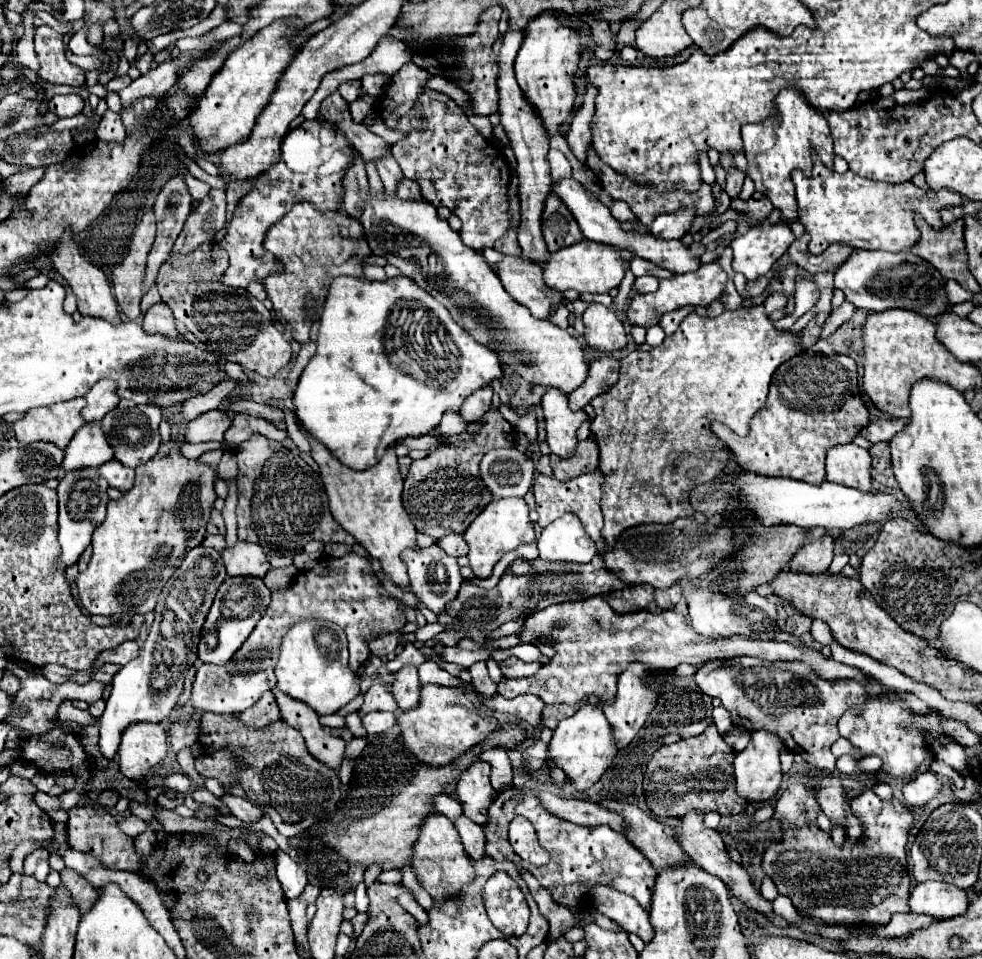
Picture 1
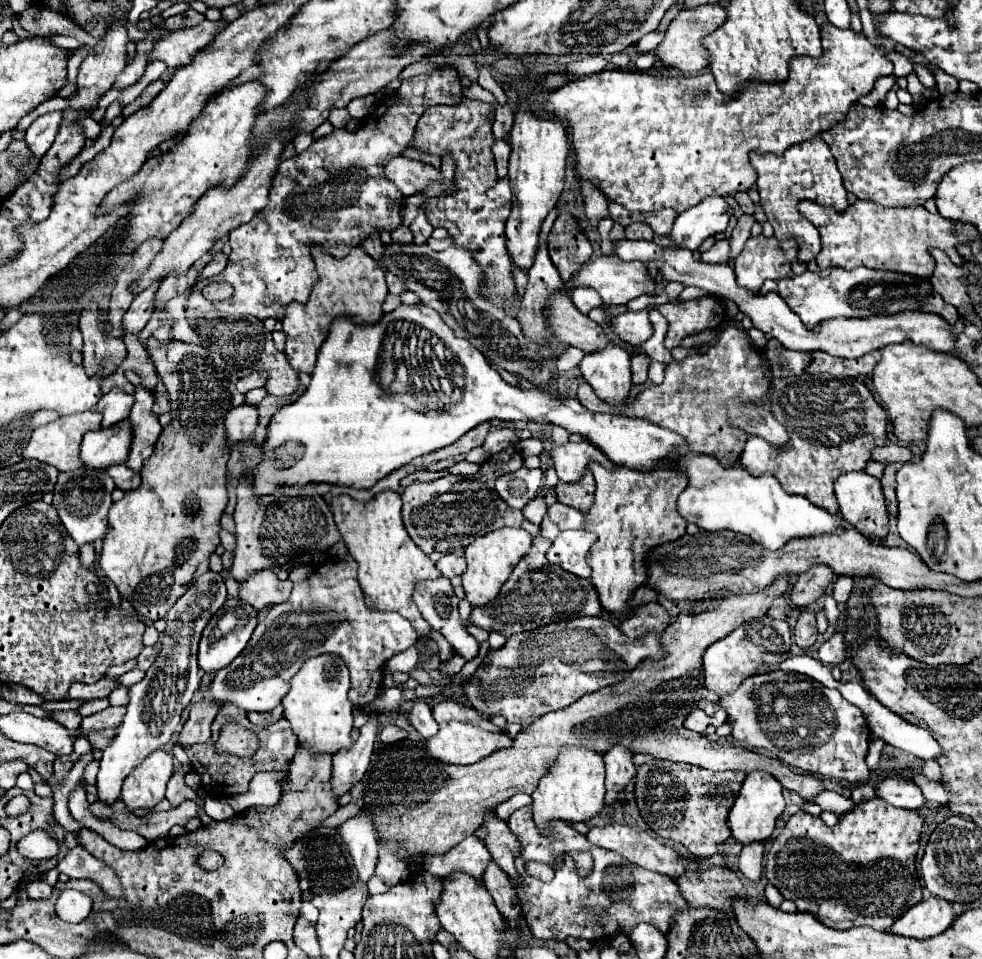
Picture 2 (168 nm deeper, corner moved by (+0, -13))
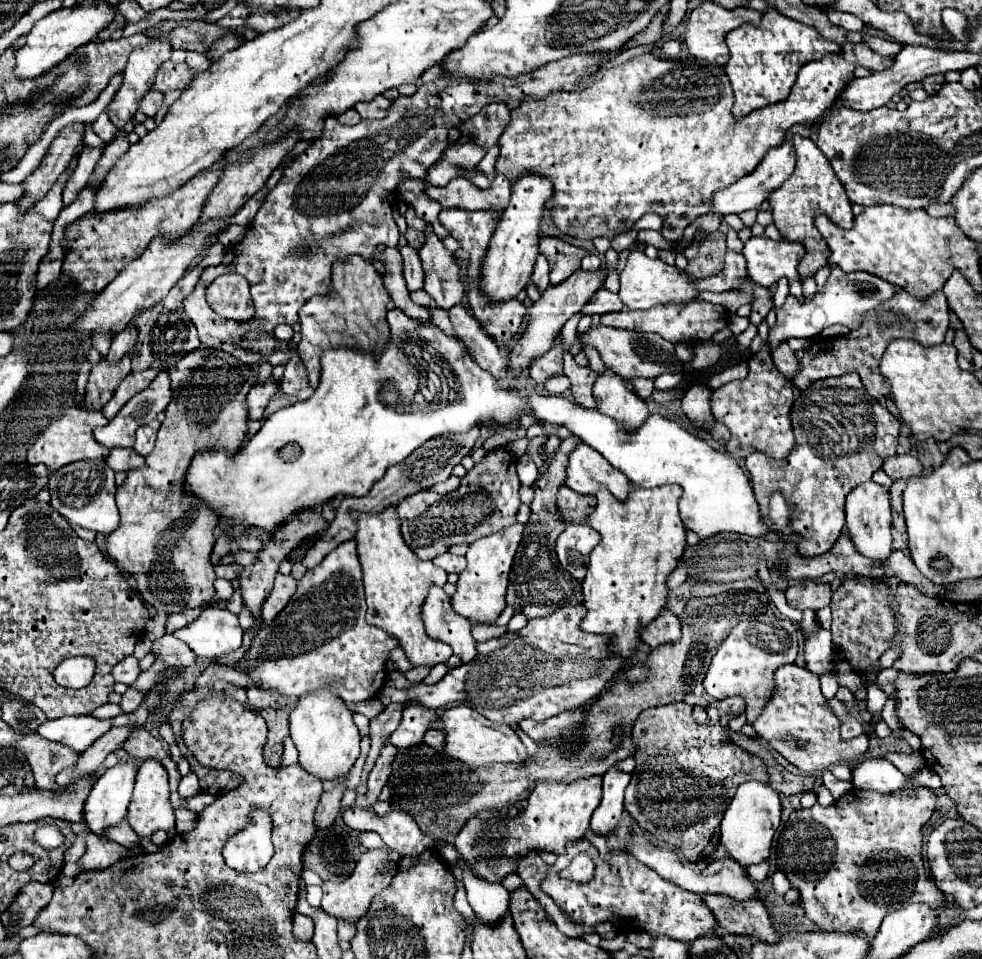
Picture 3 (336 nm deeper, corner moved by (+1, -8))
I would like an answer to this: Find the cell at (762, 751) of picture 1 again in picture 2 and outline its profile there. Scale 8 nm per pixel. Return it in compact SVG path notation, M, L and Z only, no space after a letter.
M751 771L747 773L739 797L735 801L735 805L729 811L729 827L733 837L747 845L751 841L765 841L771 837L773 829L775 829L775 821L777 817L783 813L785 809L785 799L783 799L783 785L773 779L773 775L769 775L767 771Z

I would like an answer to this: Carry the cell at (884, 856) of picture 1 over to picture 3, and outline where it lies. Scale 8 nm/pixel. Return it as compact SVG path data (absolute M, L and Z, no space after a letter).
M906 786L904 790L898 790L898 794L876 794L876 792L868 792L868 790L856 790L852 788L850 792L846 792L842 798L834 800L834 804L830 804L828 808L820 806L820 804L814 804L812 808L802 808L802 810L796 810L790 814L780 838L778 838L778 848L776 848L776 862L778 862L778 868L788 876L788 880L792 882L792 886L802 894L802 904L804 904L804 910L806 910L806 916L820 928L820 930L826 930L826 932L858 932L862 936L866 936L868 940L872 940L876 934L878 934L878 928L882 924L882 920L894 912L894 910L900 910L902 906L906 904L912 904L912 902L922 902L922 904L928 904L932 908L938 908L944 904L944 894L938 890L938 886L934 886L930 874L926 872L924 868L924 862L922 862L922 826L930 820L932 812L936 808L936 792L926 788L926 786Z

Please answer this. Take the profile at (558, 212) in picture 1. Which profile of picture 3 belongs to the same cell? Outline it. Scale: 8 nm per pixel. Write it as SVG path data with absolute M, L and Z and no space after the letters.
M542 238L540 254L544 254L550 264L550 282L560 284L580 268L580 262L588 252L560 238Z

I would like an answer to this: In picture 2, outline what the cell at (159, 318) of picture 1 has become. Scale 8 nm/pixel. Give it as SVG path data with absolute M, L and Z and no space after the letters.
M153 335L147 339L147 353L161 377L161 381L165 383L167 391L169 391L169 399L171 399L171 423L163 429L157 445L155 445L155 451L153 455L143 463L143 471L141 471L141 487L137 487L135 491L129 491L125 493L125 497L117 503L111 505L109 509L109 529L107 529L107 535L103 539L103 549L101 549L101 555L99 555L99 567L105 575L105 579L109 579L121 597L125 597L127 601L131 601L135 613L139 617L145 617L145 619L161 619L165 617L165 613L171 609L171 605L177 601L177 597L181 597L187 587L195 581L195 571L199 565L203 565L203 571L209 569L209 555L215 551L215 547L219 545L219 531L221 531L221 525L219 525L219 519L225 511L225 505L227 505L227 491L225 491L225 477L227 477L227 459L229 459L229 453L225 451L227 449L227 443L225 443L225 431L223 431L223 421L225 421L225 415L227 411L231 409L231 391L229 391L229 381L227 381L227 373L223 369L219 369L211 357L207 355L207 349L201 347L201 345L195 345L195 343L183 343L183 341L159 341L155 339Z

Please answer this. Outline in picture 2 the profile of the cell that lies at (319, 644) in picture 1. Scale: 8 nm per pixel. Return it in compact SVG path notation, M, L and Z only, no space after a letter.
M319 655L307 659L303 667L293 675L291 687L283 697L283 717L291 723L293 733L301 743L313 749L313 753L337 753L353 745L349 733L353 729L353 705L347 697L349 669L337 655Z

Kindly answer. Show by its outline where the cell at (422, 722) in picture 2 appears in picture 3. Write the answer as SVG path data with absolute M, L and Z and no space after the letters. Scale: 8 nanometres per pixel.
M430 730L430 732L426 732L424 742L426 742L430 748L442 752L442 748L444 748L444 734L438 732L438 730Z

